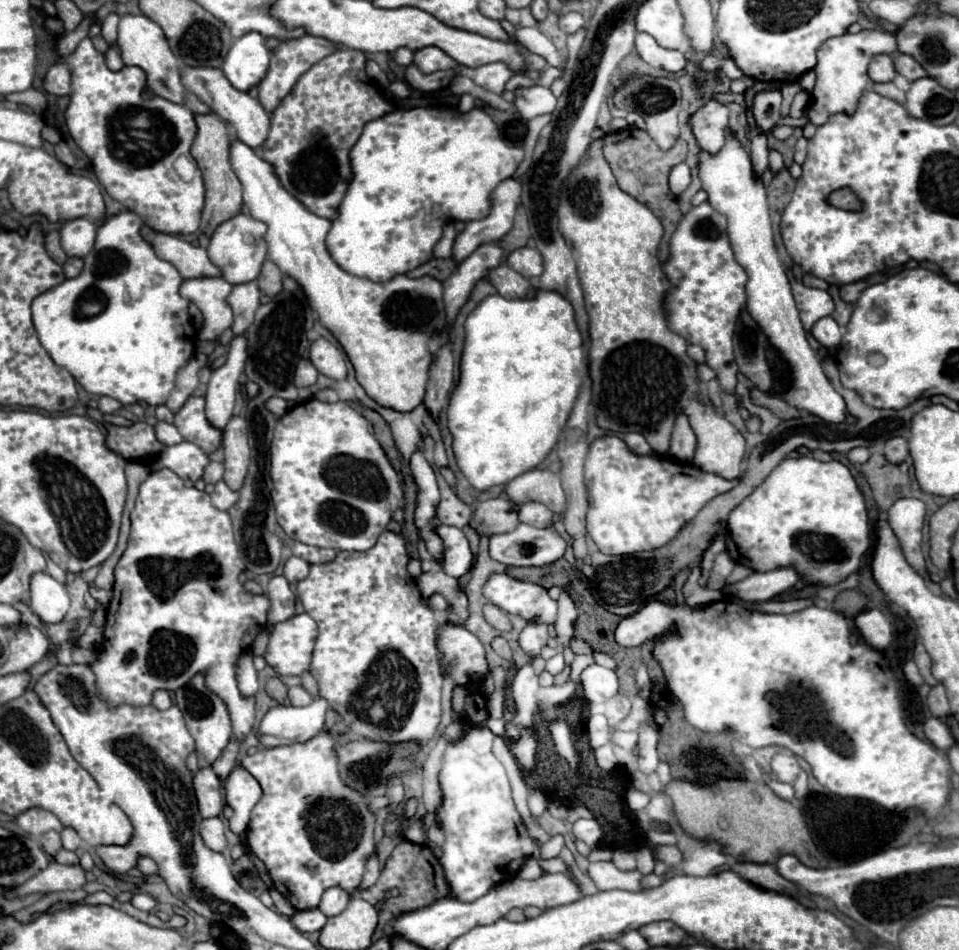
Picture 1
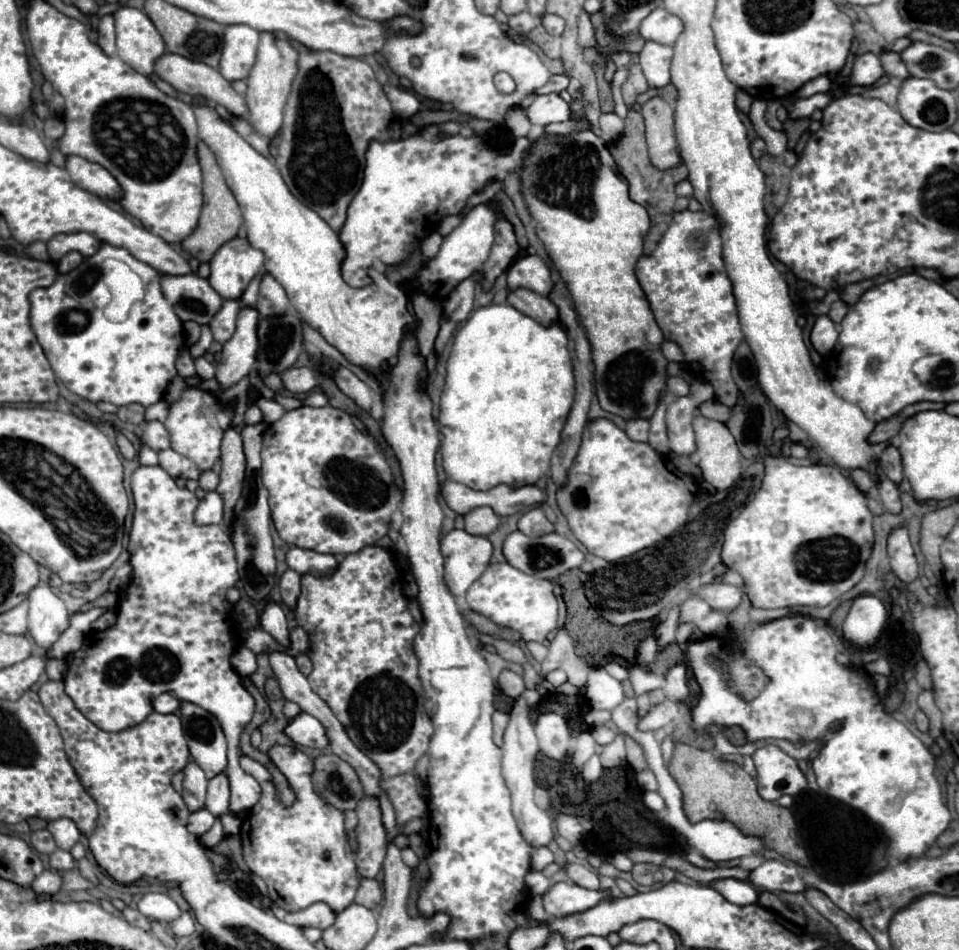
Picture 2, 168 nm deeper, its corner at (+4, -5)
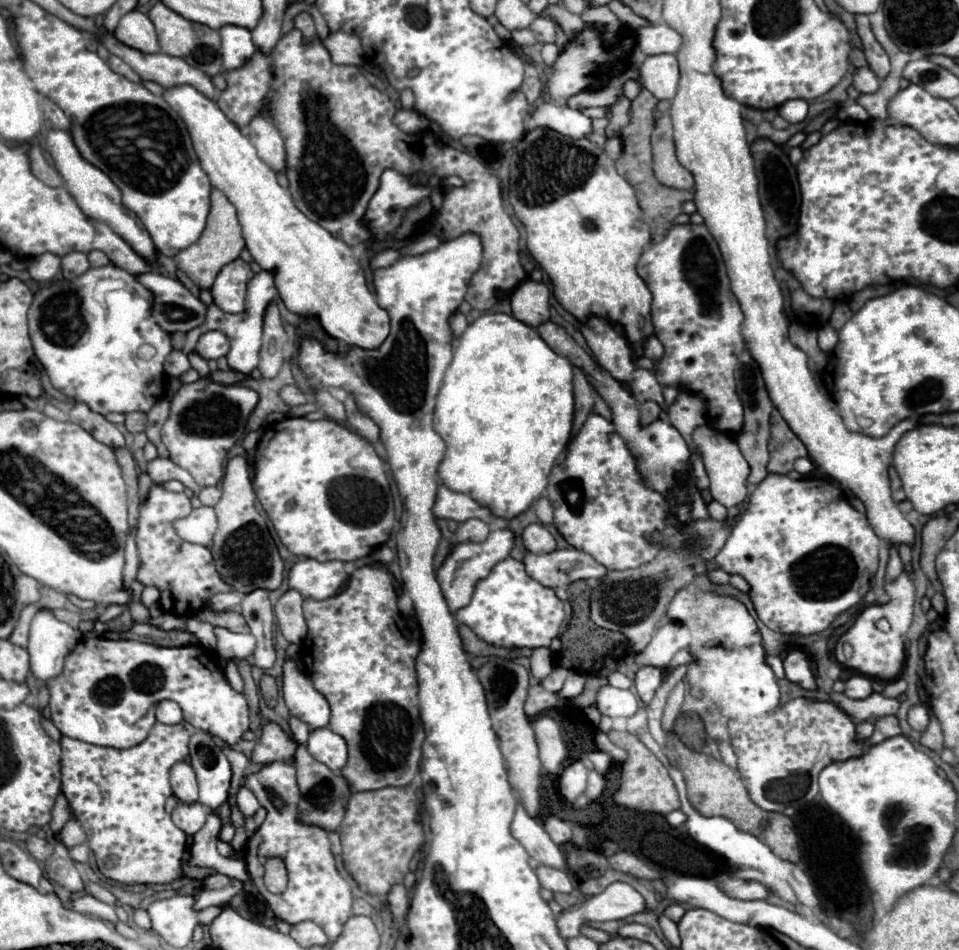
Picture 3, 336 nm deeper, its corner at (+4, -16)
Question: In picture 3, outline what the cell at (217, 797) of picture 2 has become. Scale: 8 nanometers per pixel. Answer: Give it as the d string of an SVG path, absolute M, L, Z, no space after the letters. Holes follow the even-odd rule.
M215 812L208 814L203 828L193 836L193 844L189 850L189 854L191 854L189 864L213 868L219 874L240 881L247 881L249 873L245 862L242 860L224 860L224 857L217 852L217 839L222 827L221 818Z

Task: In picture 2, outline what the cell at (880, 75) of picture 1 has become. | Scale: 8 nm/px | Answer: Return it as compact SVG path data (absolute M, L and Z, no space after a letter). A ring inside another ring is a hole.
M865 53L855 59L853 73L851 73L851 85L869 87L869 85L875 85L877 81L881 81L883 77L885 77L885 71L883 71L879 55Z

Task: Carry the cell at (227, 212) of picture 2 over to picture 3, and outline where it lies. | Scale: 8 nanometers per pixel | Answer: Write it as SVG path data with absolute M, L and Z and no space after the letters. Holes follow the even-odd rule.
M213 188L211 190L211 212L209 212L207 226L205 226L201 238L195 244L191 244L189 248L175 254L173 260L177 262L177 268L183 270L201 290L209 290L213 286L215 276L219 274L219 270L225 264L237 260L243 248L245 248L245 242L243 242L243 236L241 236L241 226L239 226L239 220L237 220L235 206L227 200L227 196L221 190Z

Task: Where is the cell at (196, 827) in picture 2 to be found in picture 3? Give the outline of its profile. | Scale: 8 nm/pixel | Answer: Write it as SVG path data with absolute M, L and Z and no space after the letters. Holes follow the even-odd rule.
M177 802L175 810L171 812L171 818L173 822L189 836L193 836L197 830L201 830L201 826L205 824L207 820L207 814L209 810L199 804L199 802L193 802L193 804L185 804L185 802Z

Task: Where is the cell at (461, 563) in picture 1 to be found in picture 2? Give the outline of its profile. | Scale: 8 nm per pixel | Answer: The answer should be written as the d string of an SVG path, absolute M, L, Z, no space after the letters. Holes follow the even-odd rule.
M453 529L441 539L441 553L445 557L445 583L453 595L461 595L481 577L489 565L493 547L485 537Z

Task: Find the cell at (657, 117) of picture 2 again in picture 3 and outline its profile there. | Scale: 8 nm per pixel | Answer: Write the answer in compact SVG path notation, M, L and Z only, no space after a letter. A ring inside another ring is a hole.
M667 114L657 118L651 144L653 144L653 170L657 180L665 186L693 192L695 190L693 174L685 166L681 166L675 156L673 126Z

